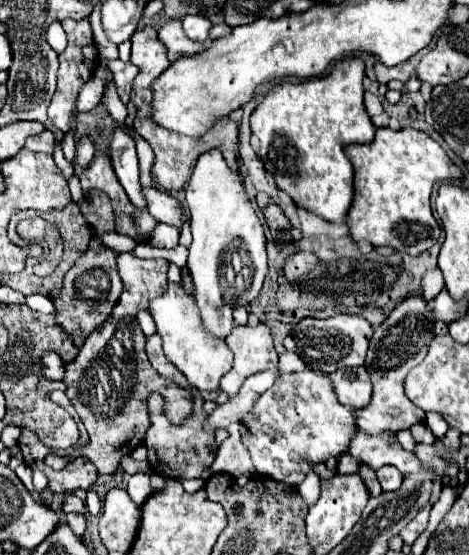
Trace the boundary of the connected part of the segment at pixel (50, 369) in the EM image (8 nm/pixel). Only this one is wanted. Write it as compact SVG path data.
M43 352L43 376L49 380L63 378L63 360L55 352Z

